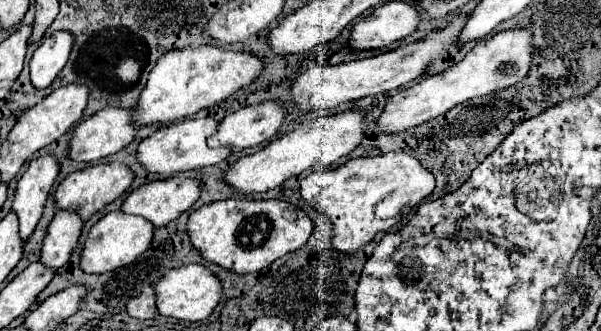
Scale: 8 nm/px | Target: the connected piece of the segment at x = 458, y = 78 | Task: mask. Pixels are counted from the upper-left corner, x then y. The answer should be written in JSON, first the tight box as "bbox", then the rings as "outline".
{"bbox":[377,26,535,134],"outline":[[[523,26],[523,28],[511,28],[511,30],[497,32],[493,38],[475,44],[475,48],[461,62],[453,64],[445,72],[419,80],[411,88],[405,88],[399,94],[389,96],[385,110],[377,120],[381,126],[381,132],[391,134],[391,132],[415,128],[435,116],[449,112],[453,106],[465,100],[501,92],[501,90],[507,90],[519,84],[525,78],[525,74],[529,74],[533,52],[535,52],[533,34],[529,28]]]}

